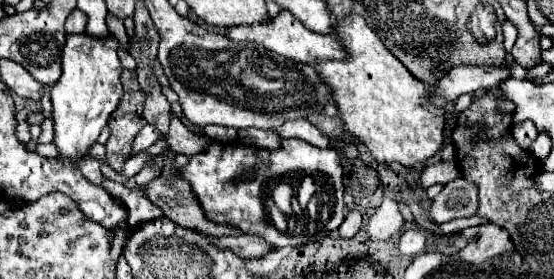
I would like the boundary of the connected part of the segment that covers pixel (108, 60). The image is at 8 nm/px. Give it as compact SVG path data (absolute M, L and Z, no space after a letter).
M86 32L68 34L62 48L62 76L50 88L52 96L52 118L54 118L54 144L60 150L62 160L76 162L86 156L86 150L96 142L100 130L108 124L110 114L118 108L122 100L122 64L118 58L120 42L114 34L94 38Z

